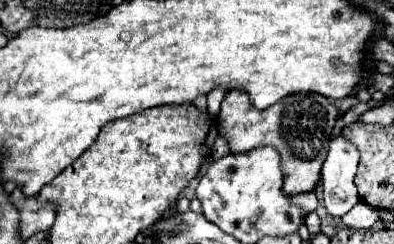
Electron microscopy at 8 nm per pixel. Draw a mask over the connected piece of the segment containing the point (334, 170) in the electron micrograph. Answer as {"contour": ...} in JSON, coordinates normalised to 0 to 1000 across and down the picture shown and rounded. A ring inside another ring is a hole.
{"contour":[[[871,549],[840,574],[830,648],[820,664],[820,836],[835,877],[865,893],[906,828],[911,795],[901,779],[896,730],[906,705],[911,615]]]}

